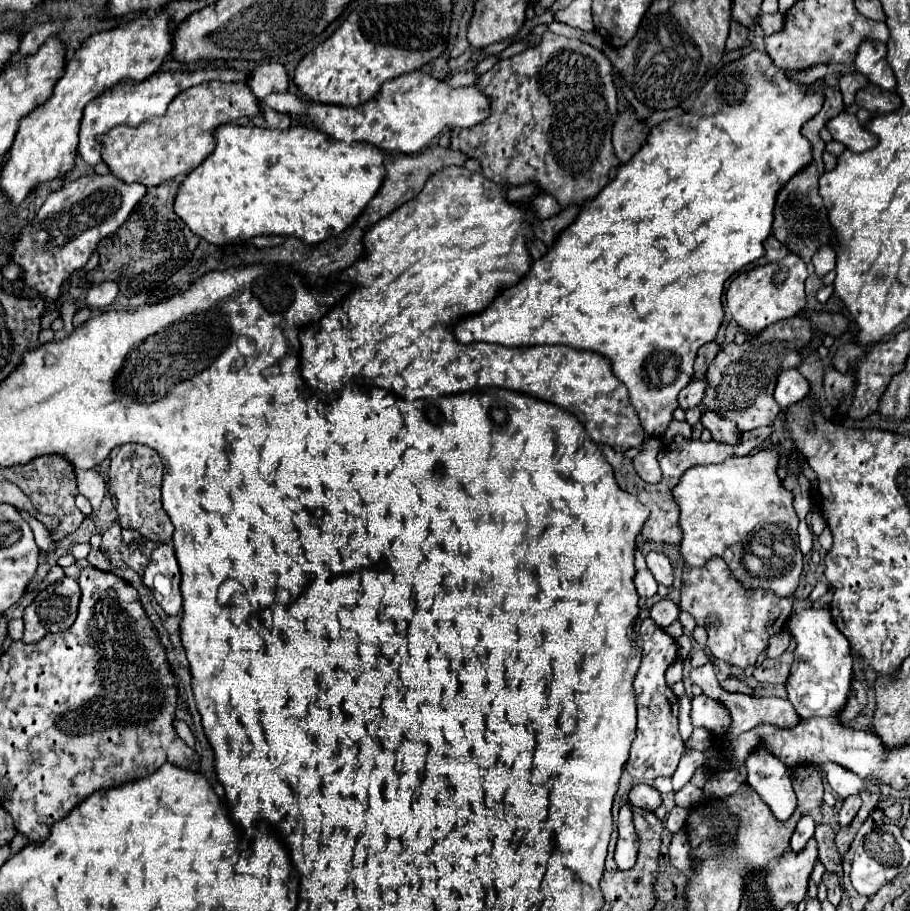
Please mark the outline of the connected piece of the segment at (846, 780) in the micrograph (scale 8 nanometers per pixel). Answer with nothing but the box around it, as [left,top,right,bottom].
[810,763,866,797]

